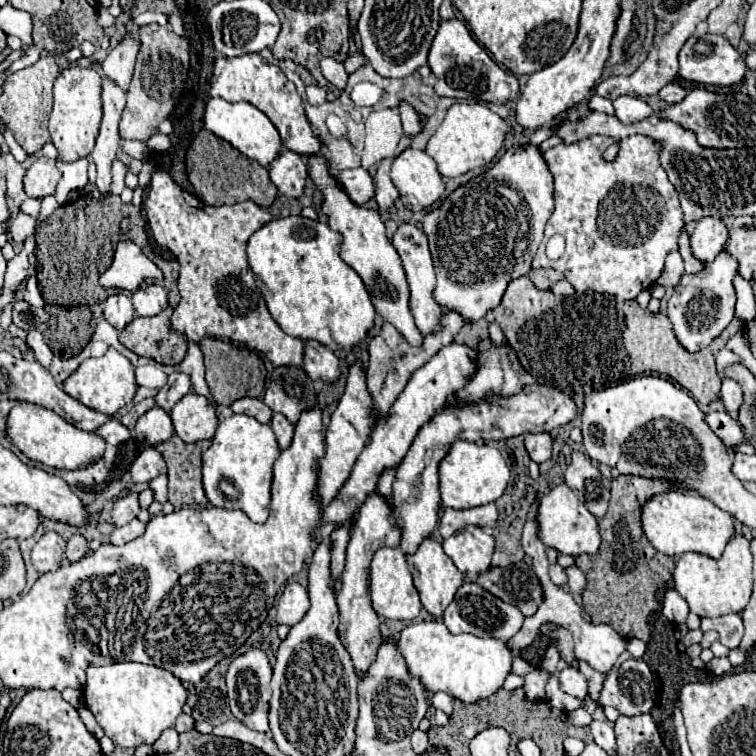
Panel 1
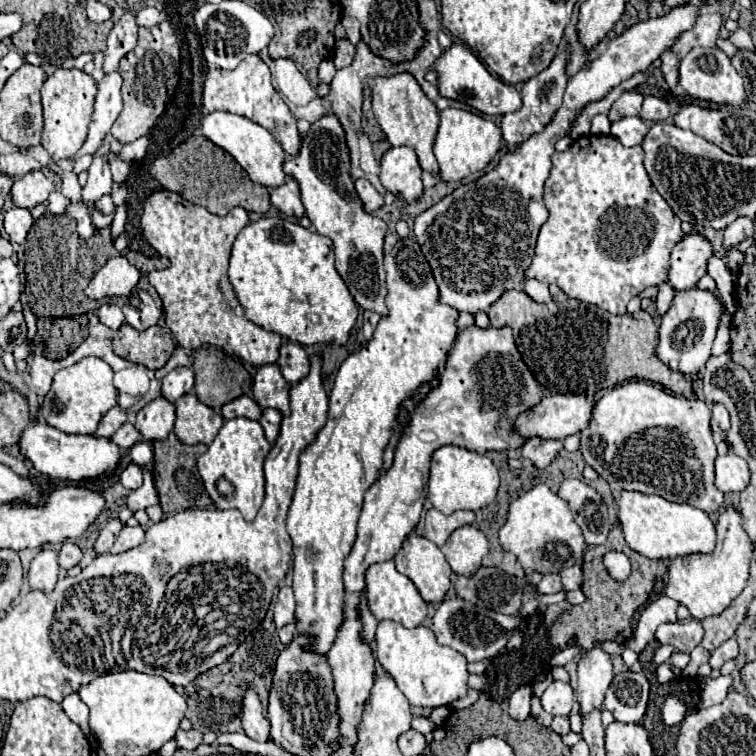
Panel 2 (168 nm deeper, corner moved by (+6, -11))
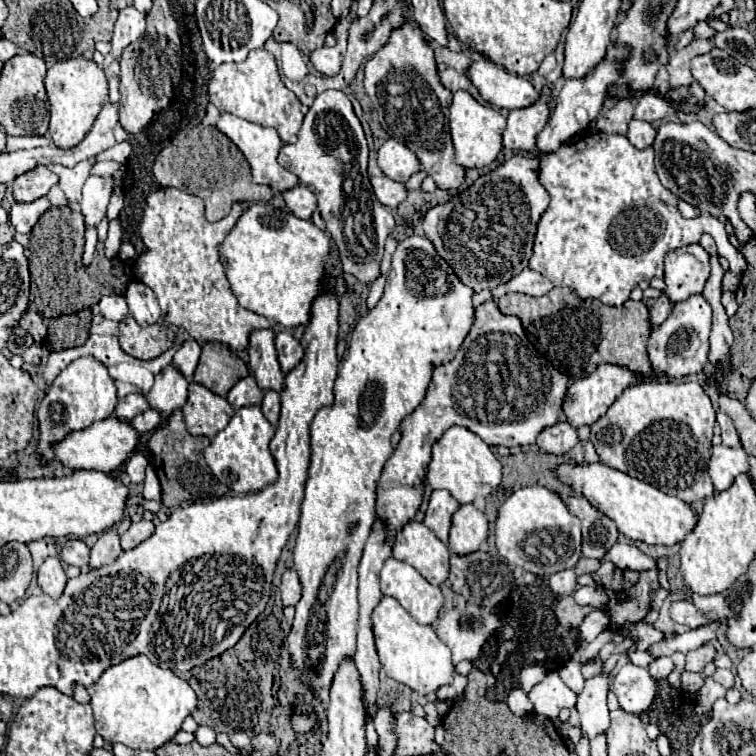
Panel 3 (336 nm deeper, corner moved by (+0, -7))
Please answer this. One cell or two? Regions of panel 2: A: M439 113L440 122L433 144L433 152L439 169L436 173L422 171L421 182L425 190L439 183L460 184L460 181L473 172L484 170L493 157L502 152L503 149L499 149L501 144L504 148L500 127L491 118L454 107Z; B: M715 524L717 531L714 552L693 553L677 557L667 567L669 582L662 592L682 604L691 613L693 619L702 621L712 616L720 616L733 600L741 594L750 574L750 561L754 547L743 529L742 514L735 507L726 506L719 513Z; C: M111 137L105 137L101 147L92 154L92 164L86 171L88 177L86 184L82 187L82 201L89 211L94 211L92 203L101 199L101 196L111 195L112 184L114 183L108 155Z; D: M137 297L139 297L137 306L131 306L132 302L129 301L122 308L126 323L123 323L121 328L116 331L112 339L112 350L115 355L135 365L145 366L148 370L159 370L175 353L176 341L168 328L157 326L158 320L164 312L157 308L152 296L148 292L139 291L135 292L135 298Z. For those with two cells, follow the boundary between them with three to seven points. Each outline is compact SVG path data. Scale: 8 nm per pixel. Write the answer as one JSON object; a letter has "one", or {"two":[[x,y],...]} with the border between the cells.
{"A":"one","B":"one","C":"one","D":{"two":[[126,323],[139,330],[145,329],[150,325],[156,325]]}}

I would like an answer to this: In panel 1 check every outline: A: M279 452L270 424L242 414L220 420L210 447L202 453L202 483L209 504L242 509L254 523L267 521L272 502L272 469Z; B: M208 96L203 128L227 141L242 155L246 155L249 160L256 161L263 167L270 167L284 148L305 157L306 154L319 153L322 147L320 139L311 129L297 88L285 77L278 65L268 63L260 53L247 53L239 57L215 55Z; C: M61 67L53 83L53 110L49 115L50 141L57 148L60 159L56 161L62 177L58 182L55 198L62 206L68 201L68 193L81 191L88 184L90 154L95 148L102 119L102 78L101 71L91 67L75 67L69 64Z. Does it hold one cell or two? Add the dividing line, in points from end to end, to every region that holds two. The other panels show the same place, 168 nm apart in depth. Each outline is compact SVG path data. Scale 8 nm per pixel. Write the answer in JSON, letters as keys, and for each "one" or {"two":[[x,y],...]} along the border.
{"A":"one","B":{"two":[[209,97],[221,96],[231,102],[250,102],[268,118],[278,132],[284,147]]},"C":{"two":[[88,157],[83,156],[70,161],[60,159]]}}

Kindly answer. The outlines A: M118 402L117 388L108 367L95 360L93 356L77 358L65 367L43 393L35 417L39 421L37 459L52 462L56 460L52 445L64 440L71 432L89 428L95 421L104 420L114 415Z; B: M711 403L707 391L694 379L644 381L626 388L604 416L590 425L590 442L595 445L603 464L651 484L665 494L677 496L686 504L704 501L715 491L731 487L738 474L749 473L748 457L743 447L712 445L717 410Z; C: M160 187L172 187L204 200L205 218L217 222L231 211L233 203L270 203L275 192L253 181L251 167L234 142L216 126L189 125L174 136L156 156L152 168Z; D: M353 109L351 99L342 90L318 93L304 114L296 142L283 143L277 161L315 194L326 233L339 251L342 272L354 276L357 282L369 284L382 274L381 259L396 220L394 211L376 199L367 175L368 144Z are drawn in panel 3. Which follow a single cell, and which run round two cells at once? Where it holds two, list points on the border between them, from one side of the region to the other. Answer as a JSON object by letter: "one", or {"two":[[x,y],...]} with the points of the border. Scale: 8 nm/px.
{"A":"one","B":{"two":[[712,445],[707,462],[707,471],[715,490]]},"C":"one","D":"one"}

